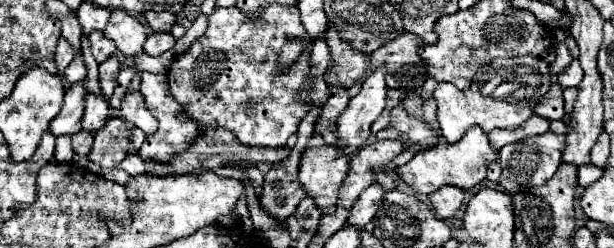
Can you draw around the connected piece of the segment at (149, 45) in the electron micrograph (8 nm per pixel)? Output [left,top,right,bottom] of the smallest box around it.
[144,33,176,55]

